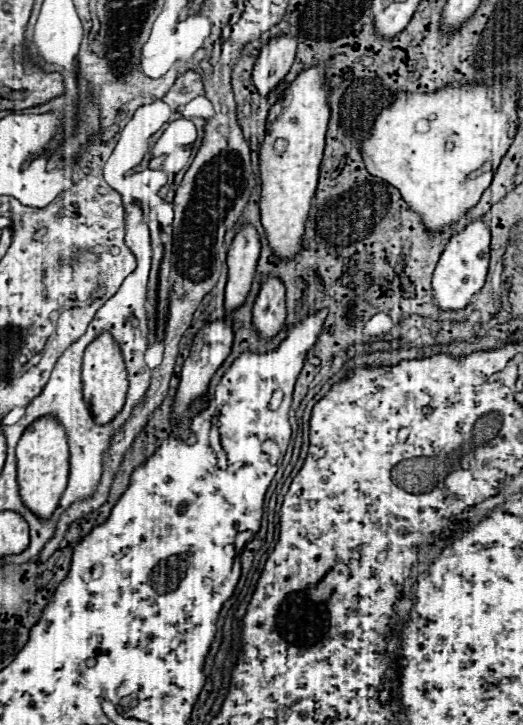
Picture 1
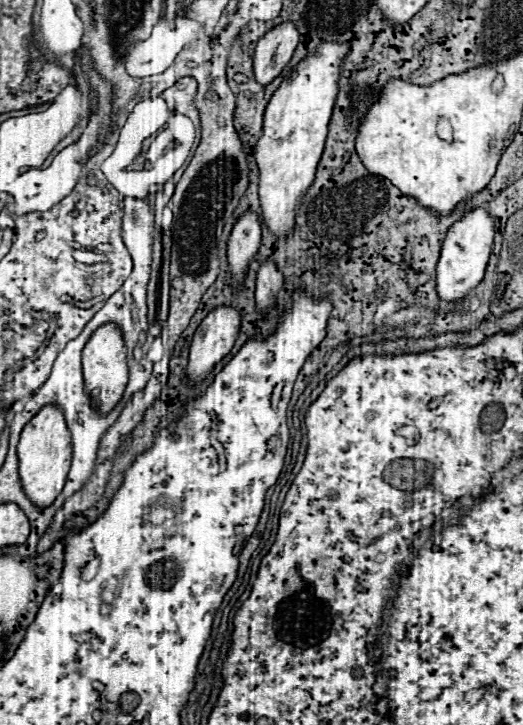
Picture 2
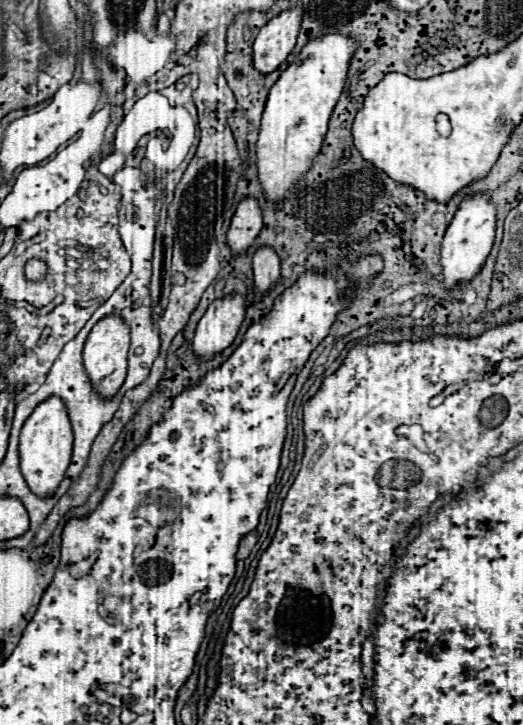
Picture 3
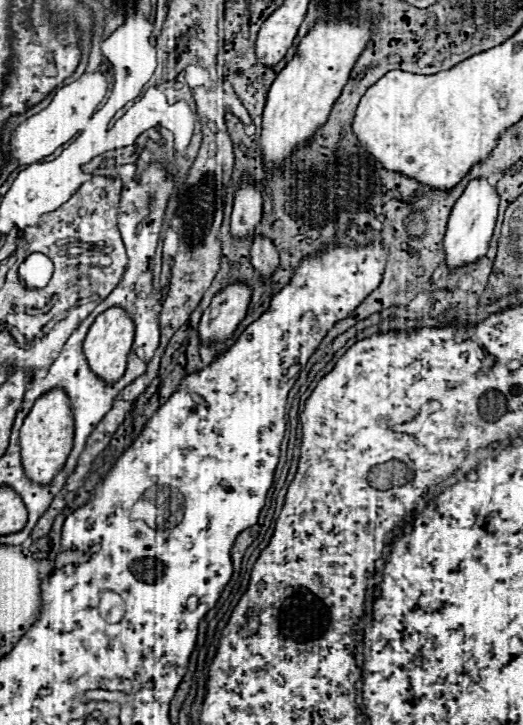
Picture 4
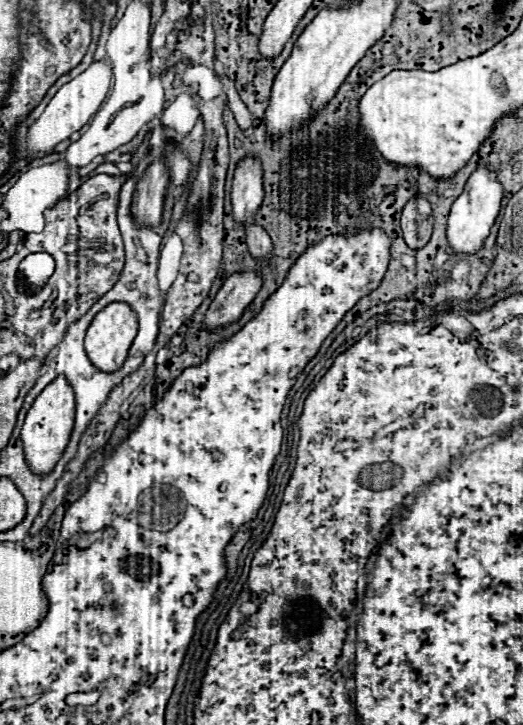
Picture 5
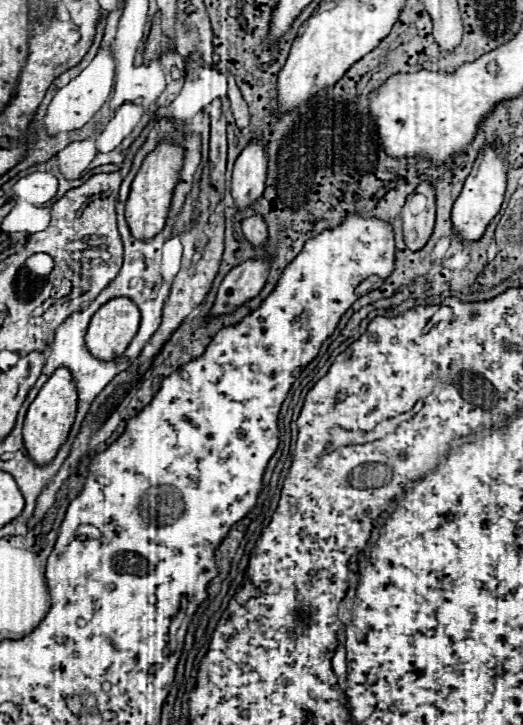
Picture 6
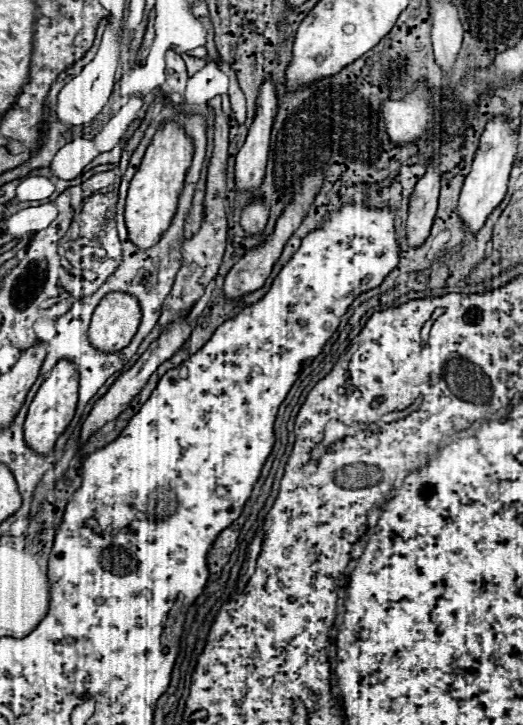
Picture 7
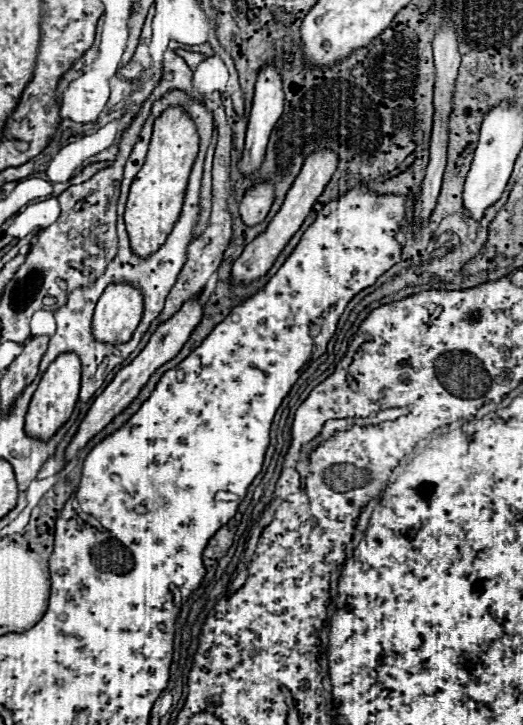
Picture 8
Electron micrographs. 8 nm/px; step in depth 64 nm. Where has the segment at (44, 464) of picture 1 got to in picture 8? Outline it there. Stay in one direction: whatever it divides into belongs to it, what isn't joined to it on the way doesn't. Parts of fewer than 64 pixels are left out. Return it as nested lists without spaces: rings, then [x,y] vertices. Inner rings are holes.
[[[60,354],[50,364],[50,368],[44,372],[32,396],[32,402],[26,414],[26,434],[28,436],[34,436],[36,440],[50,440],[50,436],[54,436],[58,428],[62,428],[62,424],[72,416],[74,404],[78,402],[80,376],[82,376],[82,364],[76,354]]]

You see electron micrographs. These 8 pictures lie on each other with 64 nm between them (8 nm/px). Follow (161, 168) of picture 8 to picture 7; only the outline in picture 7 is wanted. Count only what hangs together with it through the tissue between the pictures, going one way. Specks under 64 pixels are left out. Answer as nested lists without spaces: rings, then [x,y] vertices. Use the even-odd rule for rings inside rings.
[[[168,122],[156,132],[152,144],[142,158],[138,172],[130,182],[126,198],[126,228],[130,240],[138,248],[152,248],[168,230],[178,206],[178,196],[184,186],[186,170],[192,162],[192,154],[192,142],[178,122]]]

